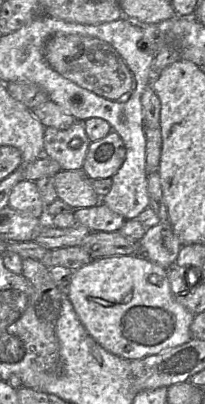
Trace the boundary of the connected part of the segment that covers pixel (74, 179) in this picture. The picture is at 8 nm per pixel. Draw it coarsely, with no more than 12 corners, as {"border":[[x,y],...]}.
{"border":[[83,168],[54,177],[57,196],[73,209],[101,198]]}

